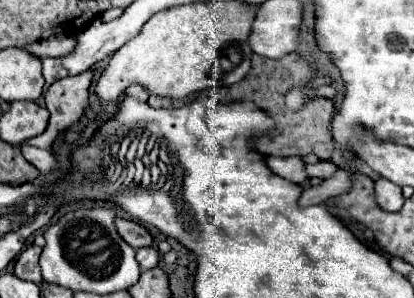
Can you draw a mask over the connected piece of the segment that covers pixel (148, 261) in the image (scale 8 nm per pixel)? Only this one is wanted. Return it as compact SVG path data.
M141 247L137 249L137 261L141 265L141 269L151 269L151 267L157 267L159 265L159 253L157 249L153 247Z

